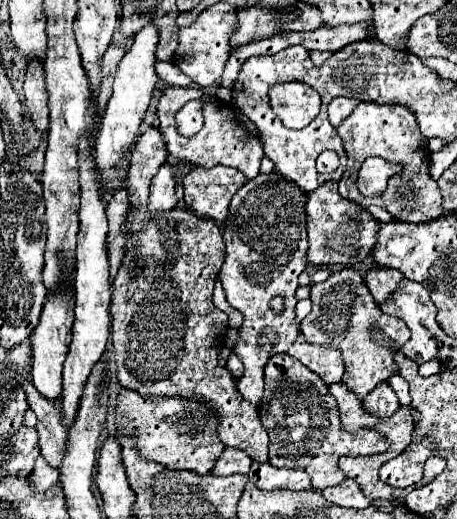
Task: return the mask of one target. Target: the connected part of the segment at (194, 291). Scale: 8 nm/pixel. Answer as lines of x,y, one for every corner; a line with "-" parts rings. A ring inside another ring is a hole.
147,127
145,133
137,139
135,143
135,149
131,153
131,161
129,161
129,173
127,173
127,191
129,191
129,213
123,221
123,229
127,231
127,245
123,245
123,251
125,251
125,257
121,261
121,267
115,275
115,281
113,281
113,299
111,299
111,339
113,339
113,351
115,351
115,363
117,363
117,379
119,379
119,385
121,387
127,387
127,389
133,389
137,391
139,395
147,397
147,399
153,399
153,397
191,397
195,401
201,401
201,403
207,403
211,407
211,411
215,411
217,415
217,435
221,439
221,443
225,447
235,447
235,449
241,449
245,451
253,461
257,463
267,463
267,431
263,429
261,421
259,421
259,413
257,413
257,407
249,401
245,401
241,397
241,393
237,391
237,385
235,385
235,379
231,377
231,373
221,367
217,363
217,357
219,357
219,351
225,347
225,337
227,337
227,315
219,309
215,309
213,301
211,301
211,293
213,293
213,287
215,287
215,279
217,279
217,273
225,261
225,243
223,243
223,235
219,231
219,227
215,225
215,221
211,219
201,219
201,217
195,217
191,211
187,209
171,209
171,211
163,211
163,213
157,213
155,217
149,217
147,215
147,205
149,205
149,179
153,179
153,175
157,173
157,169
167,161
167,147
165,147
165,141
159,133
157,127

